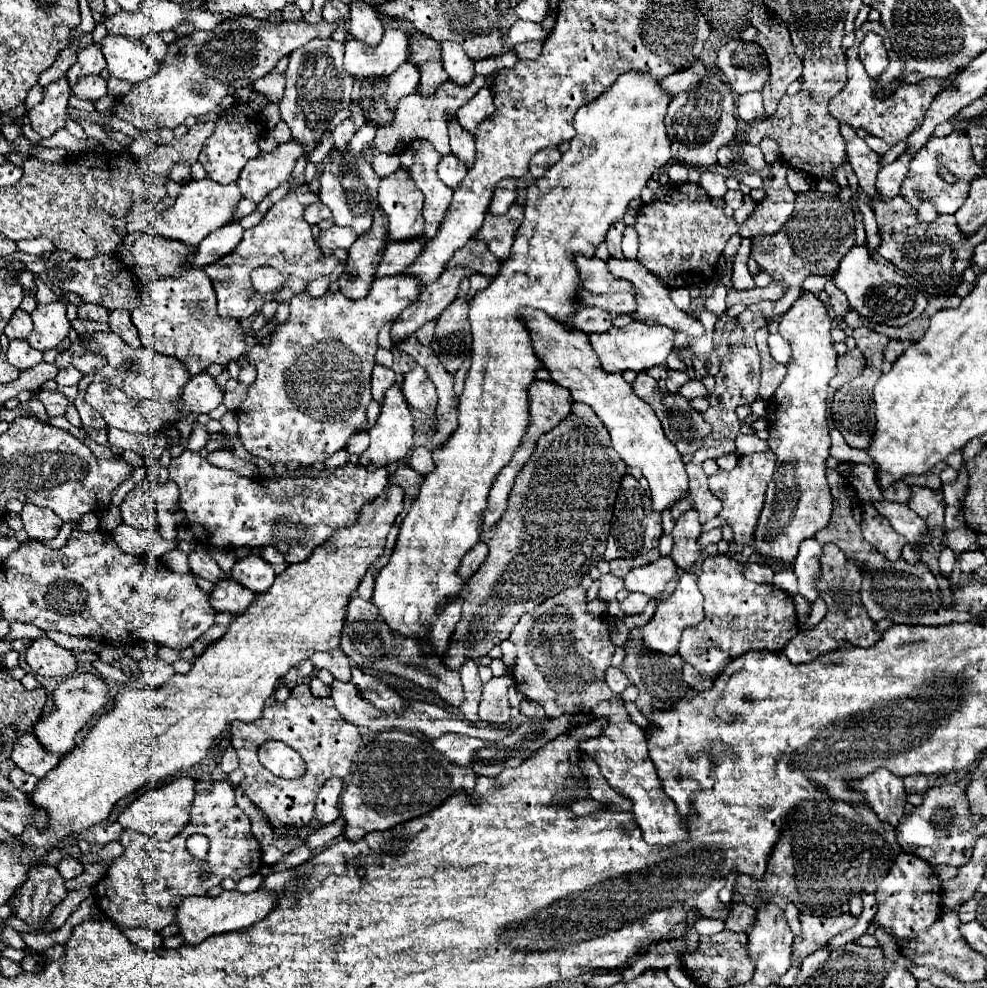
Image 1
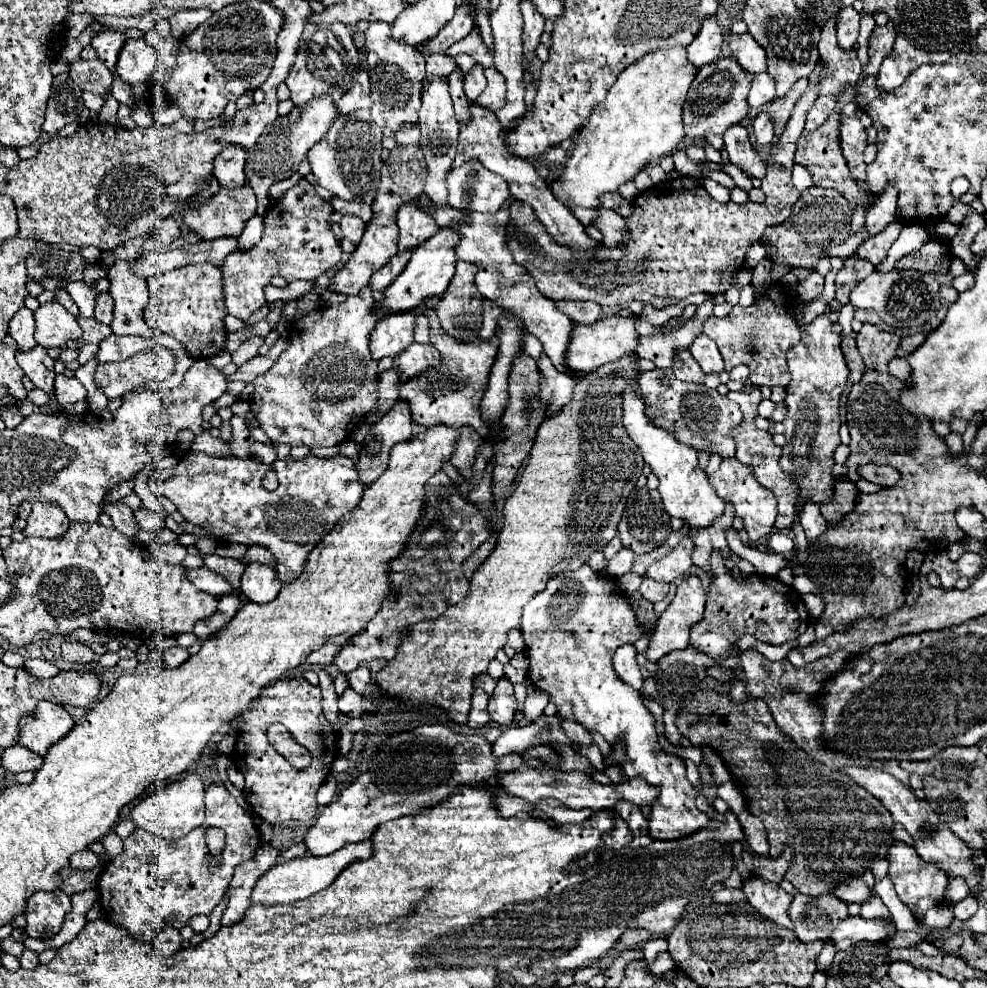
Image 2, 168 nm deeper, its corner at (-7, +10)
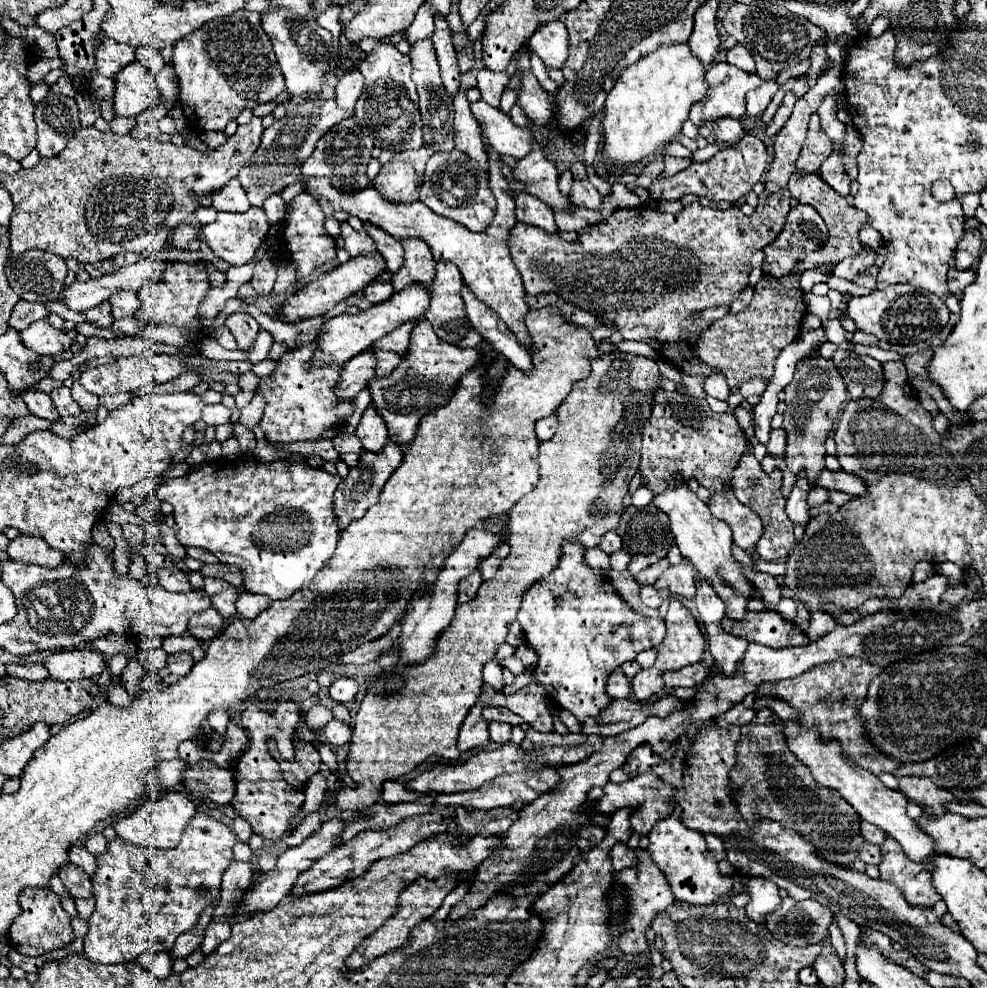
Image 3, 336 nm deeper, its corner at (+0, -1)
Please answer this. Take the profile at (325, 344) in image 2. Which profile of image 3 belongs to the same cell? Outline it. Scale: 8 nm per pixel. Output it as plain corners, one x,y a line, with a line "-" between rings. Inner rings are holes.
315,342
285,352
279,360
277,370
271,376
263,378
259,384
259,390
267,398
261,430
273,444
321,440
321,434
327,428
333,428
353,410
351,402
335,404
335,394
331,388
335,388
335,380
339,380
339,368
309,368
311,352
315,352

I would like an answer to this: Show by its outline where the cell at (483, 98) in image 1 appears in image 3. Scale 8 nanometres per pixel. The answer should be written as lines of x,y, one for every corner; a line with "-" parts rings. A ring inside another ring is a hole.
483,68
477,74
477,88
479,88
483,100
491,106
499,106
501,94
507,84
509,84
509,74
505,74
505,72
491,72
491,70

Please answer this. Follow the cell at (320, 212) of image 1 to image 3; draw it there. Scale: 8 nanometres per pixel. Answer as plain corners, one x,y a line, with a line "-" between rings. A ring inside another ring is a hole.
363,224
365,232
371,232
377,250
383,254
385,262
387,262
387,270
389,272
397,272
403,264
403,248
399,244
399,240
393,240
393,236
387,236
387,232
379,232
379,228
371,228
369,224

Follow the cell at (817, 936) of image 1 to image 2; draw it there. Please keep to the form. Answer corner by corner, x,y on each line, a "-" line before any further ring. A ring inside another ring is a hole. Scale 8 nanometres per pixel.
802,893
794,895
790,915
796,925
794,933
802,943
824,941
830,937
834,927
848,917
848,907
834,895
808,897

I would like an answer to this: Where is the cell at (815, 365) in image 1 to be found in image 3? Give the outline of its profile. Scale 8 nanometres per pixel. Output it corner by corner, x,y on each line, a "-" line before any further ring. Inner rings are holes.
807,356
797,364
797,372
793,376
793,382
785,388
785,420
783,428
787,430
787,454
799,458
801,462
787,462
787,468
797,476
803,472
809,480
811,486
815,486
815,476
825,468
825,438
829,436
833,422
841,410
841,404
847,398
845,382
833,364
833,360
825,358
815,358

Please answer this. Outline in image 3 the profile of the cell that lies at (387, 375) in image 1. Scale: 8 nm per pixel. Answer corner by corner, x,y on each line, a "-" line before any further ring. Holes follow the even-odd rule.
369,404
369,408
363,412
363,418
357,426
355,436
361,440
363,448
369,452
381,452
387,444
387,428
383,424
383,418
375,412
375,406

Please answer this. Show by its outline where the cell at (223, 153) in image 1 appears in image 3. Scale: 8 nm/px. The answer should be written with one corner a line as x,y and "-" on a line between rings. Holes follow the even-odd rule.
237,178
213,194
213,208
219,212
247,212
251,208
247,194
243,192
243,186

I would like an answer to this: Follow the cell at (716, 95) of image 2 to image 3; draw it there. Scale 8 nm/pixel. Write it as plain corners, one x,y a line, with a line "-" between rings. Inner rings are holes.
727,62
713,64
705,80
709,84
707,96
689,114
695,126
715,122
723,116
741,118
745,114
745,94
763,82
757,72
739,70

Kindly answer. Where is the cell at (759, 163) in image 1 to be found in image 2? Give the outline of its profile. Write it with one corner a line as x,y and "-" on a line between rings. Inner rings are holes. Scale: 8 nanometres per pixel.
760,113
754,123
752,123
752,131
754,131
754,141
760,147
766,147
774,141
774,129
772,129
772,119
766,113

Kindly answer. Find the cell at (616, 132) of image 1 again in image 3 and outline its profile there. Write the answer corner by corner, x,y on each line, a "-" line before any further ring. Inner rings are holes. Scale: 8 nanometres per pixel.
687,42
661,44
655,52
625,68
605,102
605,162
609,166
631,166
667,146
679,136
691,106
703,100
705,92
705,66
693,56

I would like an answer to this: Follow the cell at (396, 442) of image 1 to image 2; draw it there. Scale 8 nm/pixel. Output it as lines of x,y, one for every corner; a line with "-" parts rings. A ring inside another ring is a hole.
396,401
396,405
370,429
360,457
358,471
364,485
374,483
386,469
390,461
390,449
396,443
408,441
412,437
412,415
406,401

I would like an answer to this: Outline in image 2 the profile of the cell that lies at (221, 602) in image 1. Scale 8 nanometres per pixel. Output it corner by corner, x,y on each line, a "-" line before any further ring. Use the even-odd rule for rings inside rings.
200,567
200,569
188,569
190,573
190,581
194,581
194,585
198,585
198,589
214,595
214,597
222,597
222,595
242,595
240,589
234,589
228,581
224,581
218,573

